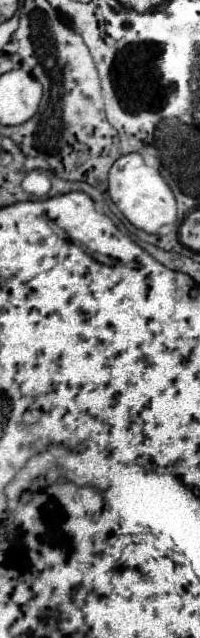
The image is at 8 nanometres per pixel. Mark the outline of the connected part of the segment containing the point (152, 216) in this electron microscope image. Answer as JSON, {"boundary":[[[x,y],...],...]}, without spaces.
{"boundary":[[[141,154],[121,156],[109,170],[109,196],[123,212],[123,216],[139,230],[155,234],[165,224],[177,221],[177,204],[173,190],[165,184],[161,174],[143,162]]]}

